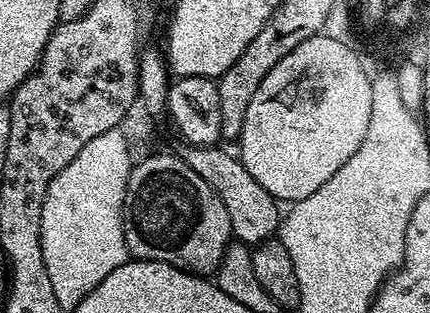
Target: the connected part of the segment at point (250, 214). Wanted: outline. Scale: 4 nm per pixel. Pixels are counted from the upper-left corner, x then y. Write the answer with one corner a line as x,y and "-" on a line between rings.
186,145
183,148
180,151
183,161
192,169
196,169
196,173
200,173
200,177
204,177
204,181
208,181
208,185
212,185
212,189
218,194
220,201
224,201
224,209
228,209
230,229
237,242
257,245
265,243
266,240
273,239
279,234
279,200
275,199
272,193
268,193
268,189
264,189
264,185
260,185
260,181
256,181
256,177
252,177
252,173
248,173
248,169
237,154
229,155
222,145
208,147

